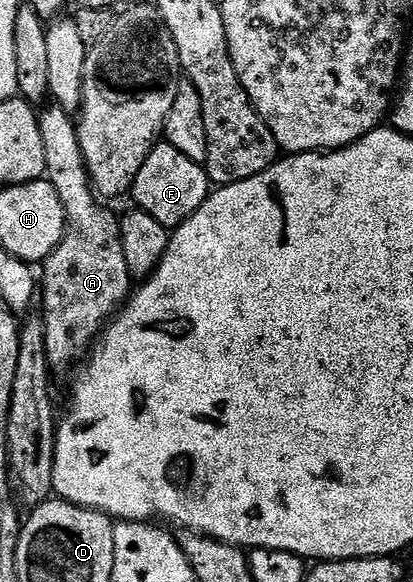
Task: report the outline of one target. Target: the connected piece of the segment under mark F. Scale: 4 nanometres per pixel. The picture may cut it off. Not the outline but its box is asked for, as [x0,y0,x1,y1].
[130,144,210,228]

